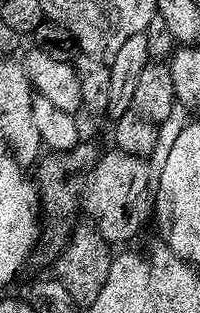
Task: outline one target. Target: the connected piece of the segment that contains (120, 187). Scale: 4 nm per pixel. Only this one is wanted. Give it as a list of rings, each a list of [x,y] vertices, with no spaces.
[[[118,149],[104,150],[100,154],[97,165],[91,174],[91,182],[87,184],[85,192],[85,211],[88,211],[90,222],[94,223],[95,228],[99,230],[99,235],[105,237],[108,243],[112,245],[127,245],[131,238],[143,227],[143,218],[148,218],[149,211],[143,208],[143,198],[149,195],[147,186],[149,185],[149,169],[147,168],[147,159],[138,159],[132,155],[125,154]]]

